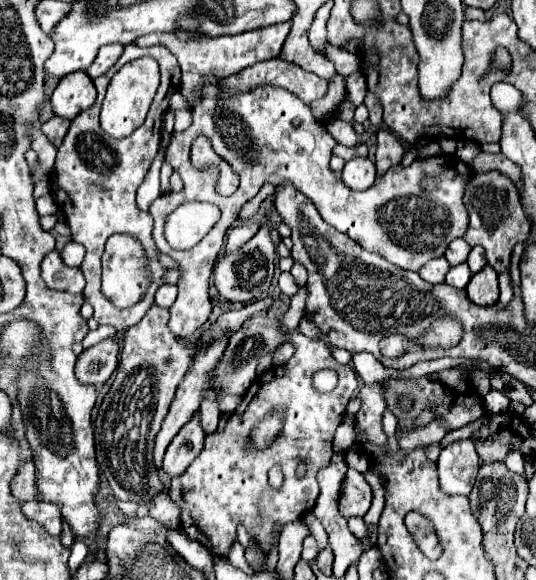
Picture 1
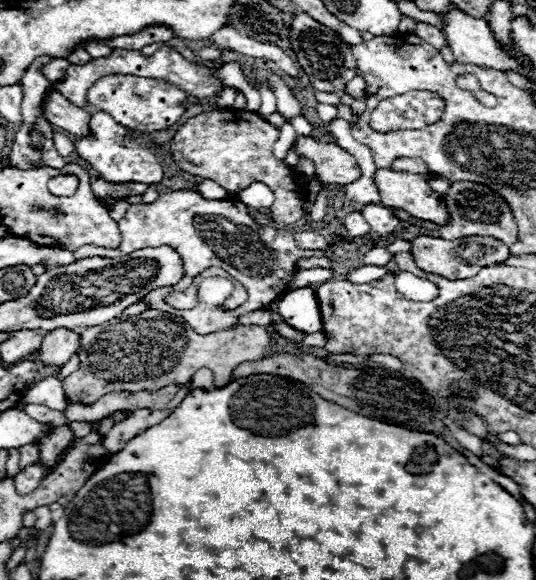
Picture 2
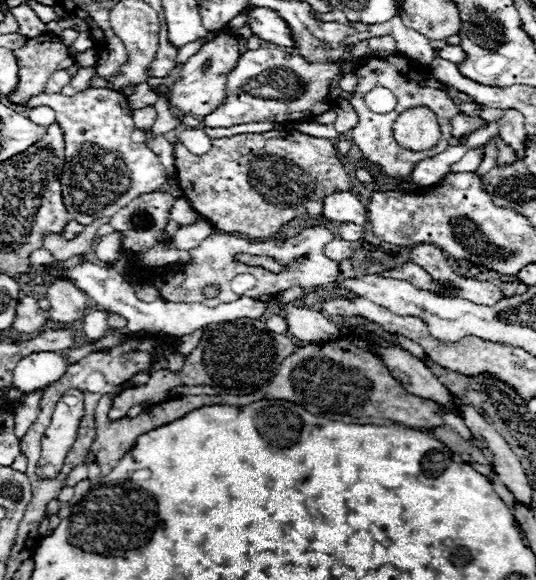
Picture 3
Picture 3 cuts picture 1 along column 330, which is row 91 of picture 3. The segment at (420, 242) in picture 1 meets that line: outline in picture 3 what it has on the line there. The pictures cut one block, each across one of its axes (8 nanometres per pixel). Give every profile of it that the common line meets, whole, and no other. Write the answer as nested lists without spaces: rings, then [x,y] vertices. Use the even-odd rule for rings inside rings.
[[[218,34],[216,38],[206,42],[184,64],[178,84],[170,90],[170,104],[186,114],[194,114],[200,118],[214,112],[226,100],[226,78],[228,78],[228,72],[232,72],[232,68],[236,66],[240,54],[242,54],[240,46],[230,34]],[[140,84],[140,86],[136,88],[136,92],[134,92],[132,96],[128,96],[128,104],[130,104],[132,110],[138,110],[138,108],[144,108],[144,106],[154,104],[156,98],[158,98],[158,94],[152,92],[148,84]]]

